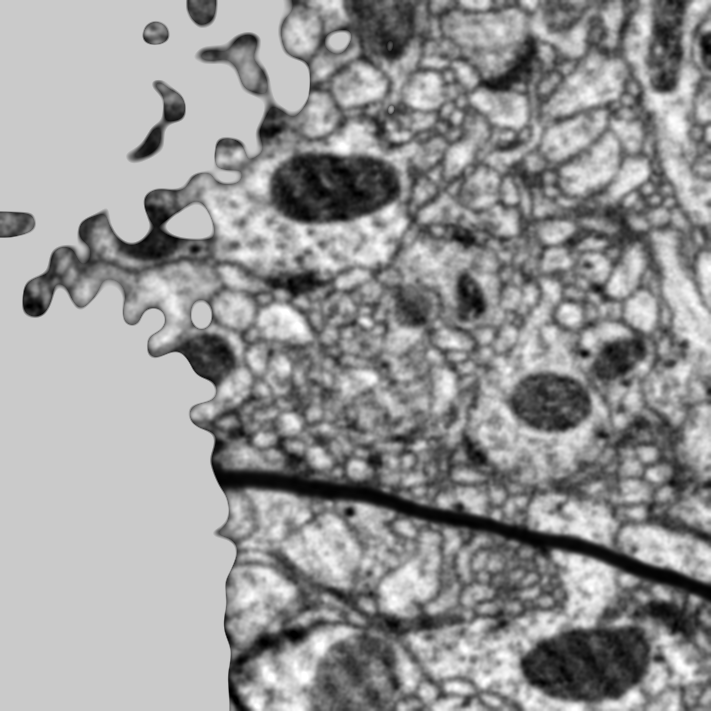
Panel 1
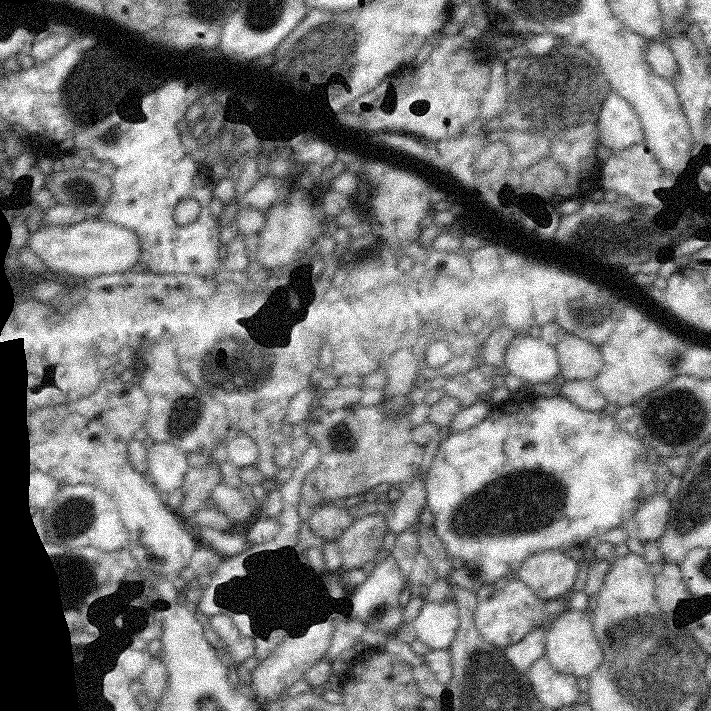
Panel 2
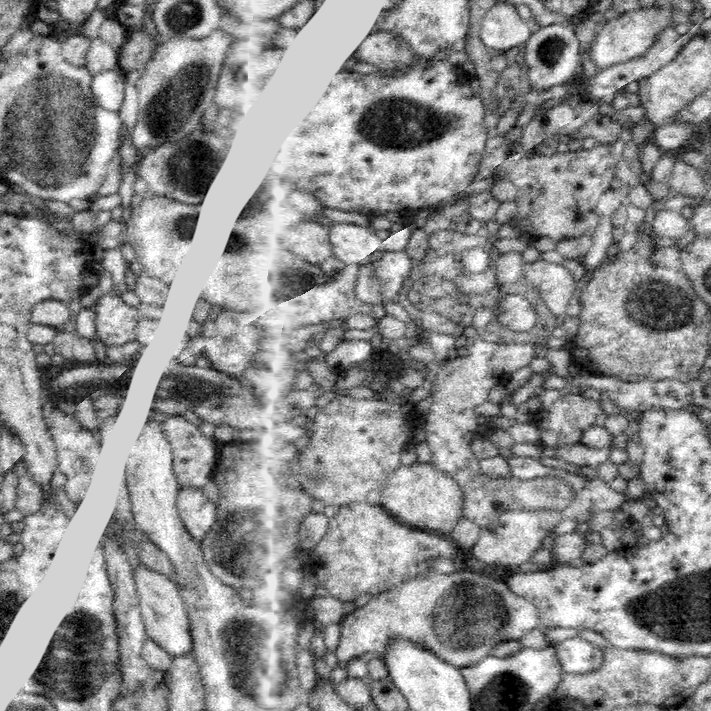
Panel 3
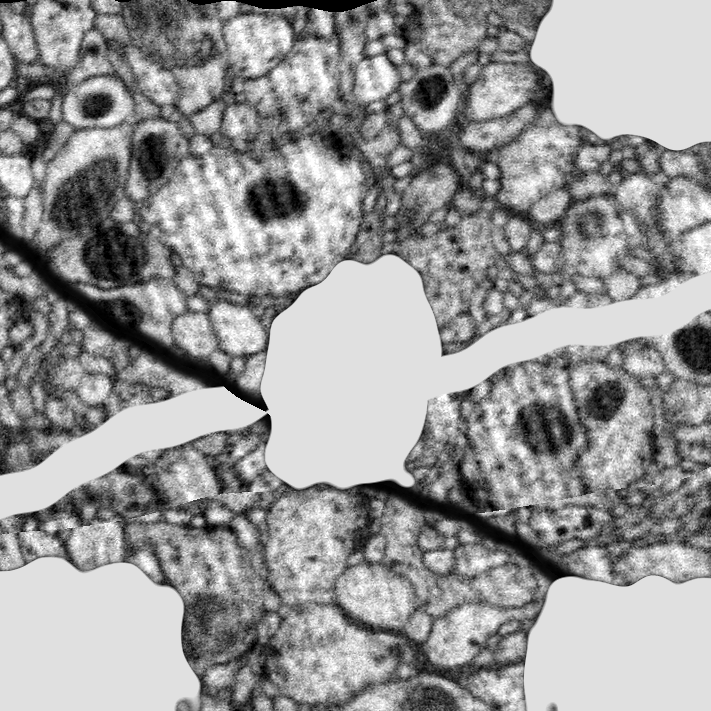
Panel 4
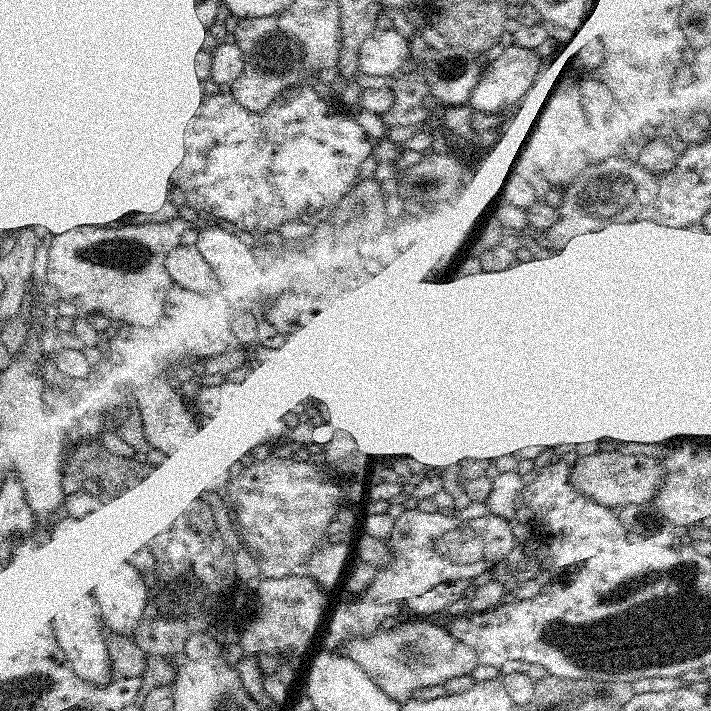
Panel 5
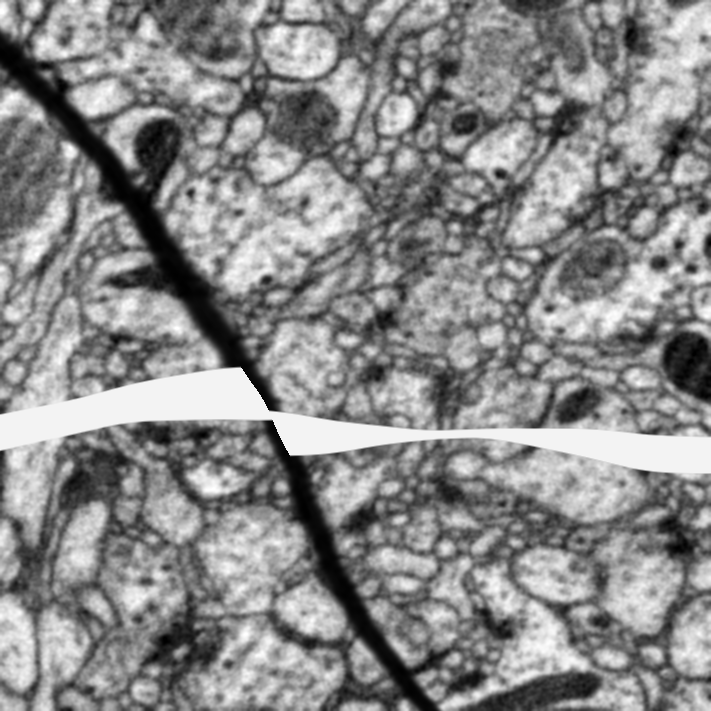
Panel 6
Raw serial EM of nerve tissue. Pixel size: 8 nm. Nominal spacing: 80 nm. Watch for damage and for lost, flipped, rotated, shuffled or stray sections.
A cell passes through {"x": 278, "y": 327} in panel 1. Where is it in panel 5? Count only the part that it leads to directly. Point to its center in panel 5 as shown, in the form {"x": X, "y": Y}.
{"x": 233, "y": 261}

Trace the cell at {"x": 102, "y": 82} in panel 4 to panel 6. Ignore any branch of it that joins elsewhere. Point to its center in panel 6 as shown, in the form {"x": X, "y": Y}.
{"x": 104, "y": 98}

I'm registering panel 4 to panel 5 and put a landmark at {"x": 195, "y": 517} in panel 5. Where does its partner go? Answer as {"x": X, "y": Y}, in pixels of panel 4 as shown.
{"x": 223, "y": 548}

